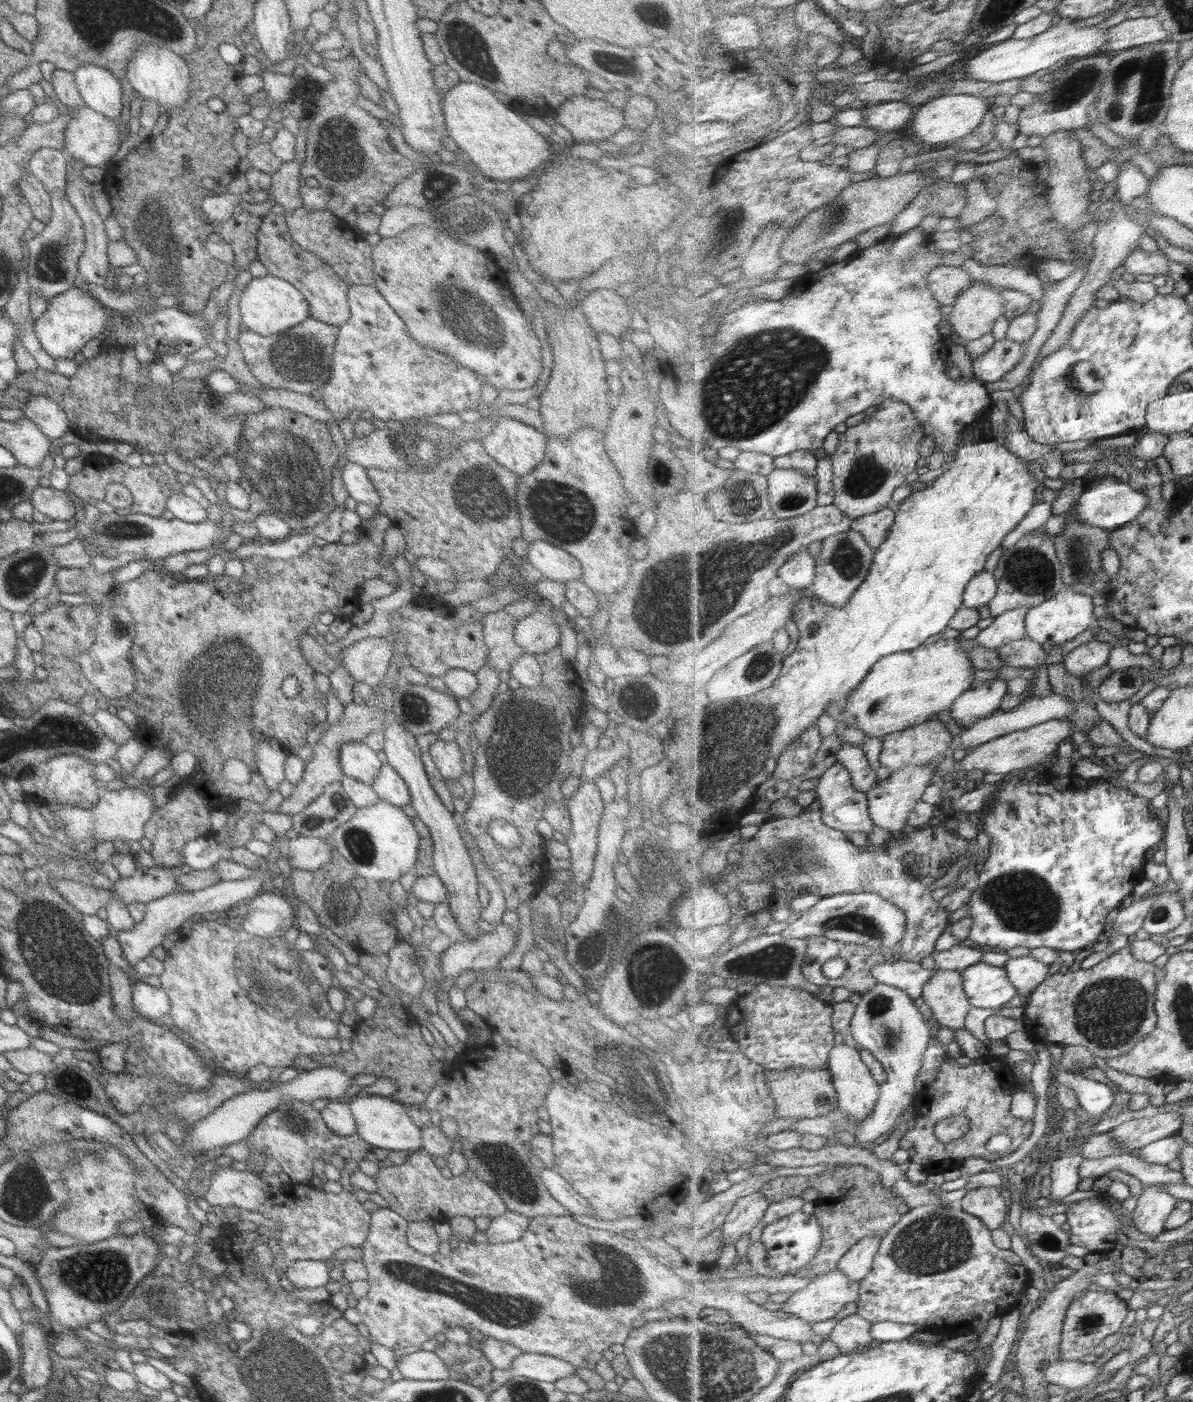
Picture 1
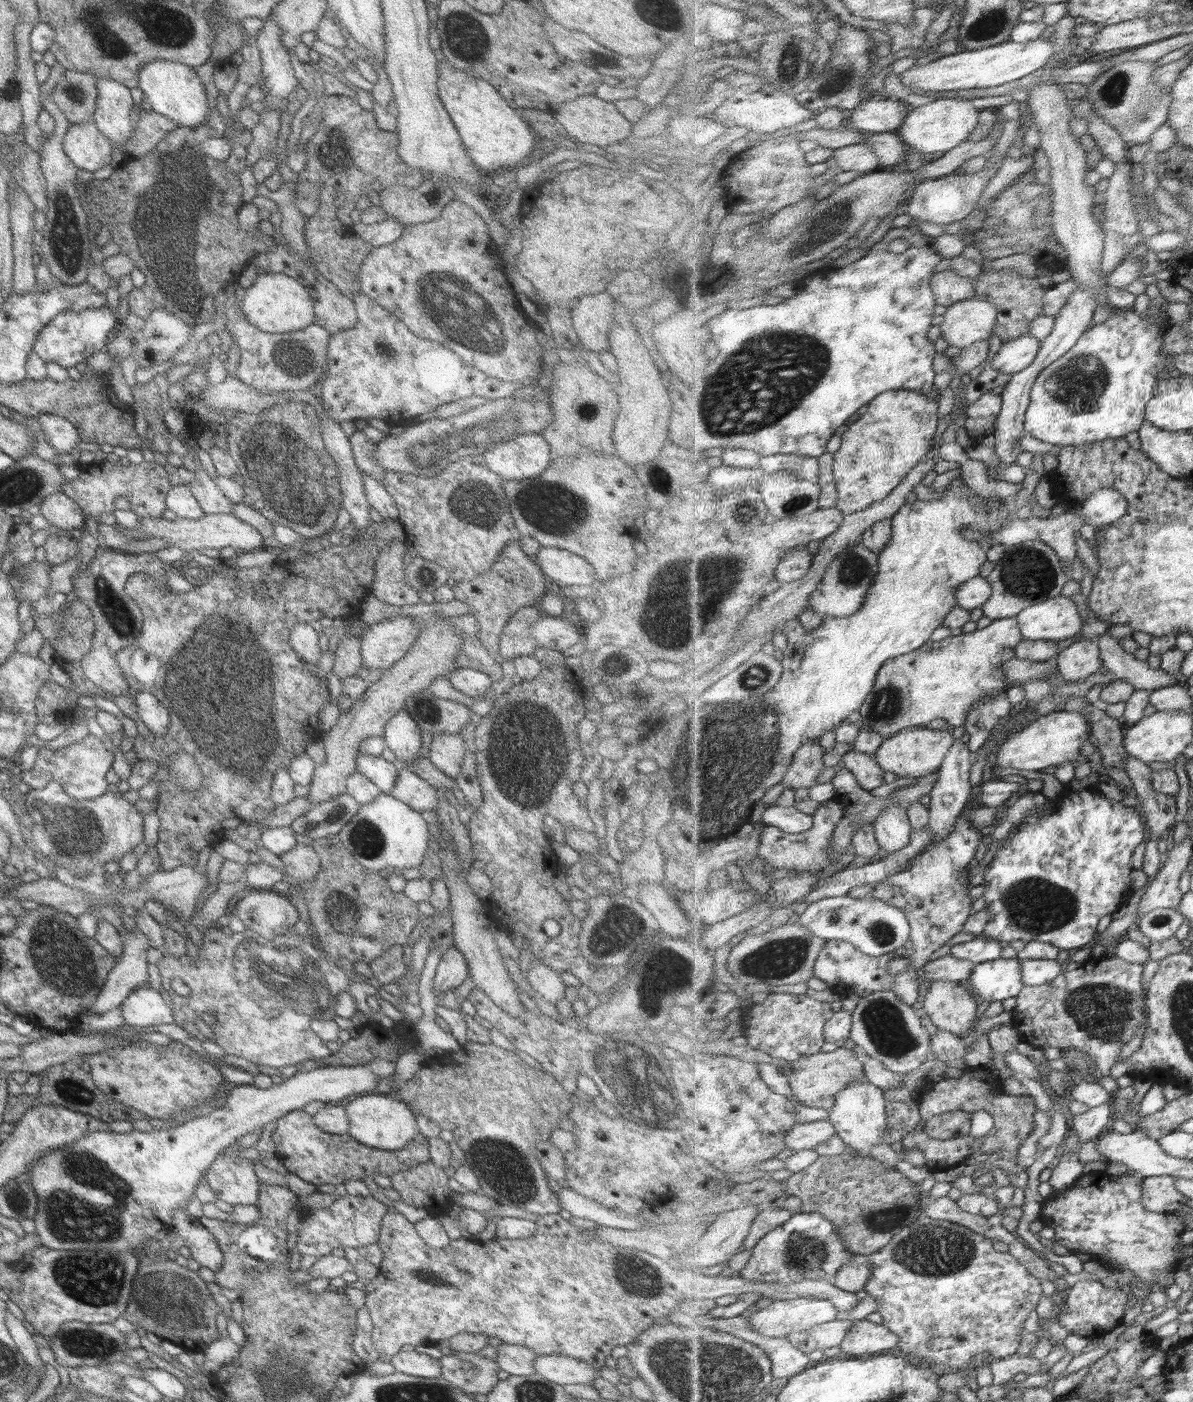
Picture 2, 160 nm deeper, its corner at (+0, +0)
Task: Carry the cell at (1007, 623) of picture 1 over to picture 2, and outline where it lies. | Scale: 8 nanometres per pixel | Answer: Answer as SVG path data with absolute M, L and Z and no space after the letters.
M1017 617L1002 618L984 629L939 642L931 639L918 651L888 660L878 673L874 690L859 710L861 724L879 732L884 739L904 729L923 728L937 719L946 721L950 729L964 728L967 713L975 703L997 693L1007 693L1014 686L1001 668L1004 662L1016 657L1015 649L1023 639Z

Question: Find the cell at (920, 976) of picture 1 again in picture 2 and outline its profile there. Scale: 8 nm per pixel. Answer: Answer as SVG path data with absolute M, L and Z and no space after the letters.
M948 953L945 956L930 961L920 972L917 972L917 980L923 981L929 979L935 981L961 981L965 983L971 976L975 963L969 960L959 960L953 954Z

